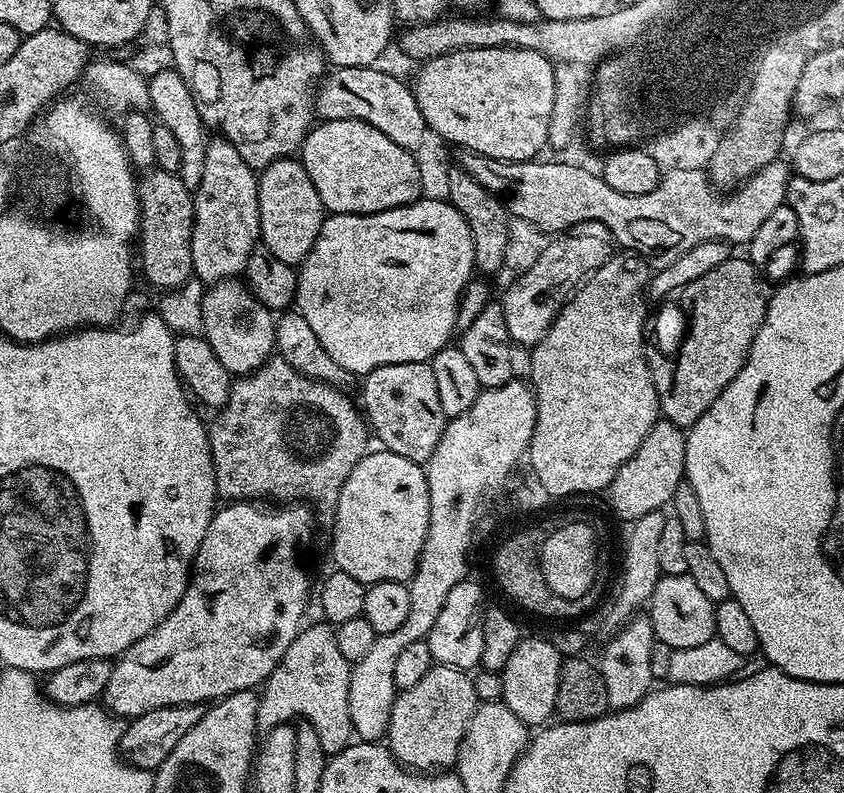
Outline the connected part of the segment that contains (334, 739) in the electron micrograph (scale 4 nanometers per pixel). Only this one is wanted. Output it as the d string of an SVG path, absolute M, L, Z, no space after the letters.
M327 622L319 623L301 627L294 642L290 642L286 654L280 659L279 666L264 681L262 696L265 701L280 700L281 721L292 722L297 718L308 720L310 726L318 730L318 738L322 738L322 750L335 754L354 740L350 722L352 665L338 651L335 627Z

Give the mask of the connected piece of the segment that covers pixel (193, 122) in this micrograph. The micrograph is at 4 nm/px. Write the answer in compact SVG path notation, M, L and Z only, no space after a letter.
M171 66L158 69L153 76L147 77L147 82L148 108L151 115L159 124L166 126L166 130L171 130L174 134L174 139L178 142L178 150L182 154L182 166L178 173L182 178L182 186L195 193L198 182L202 182L202 169L206 166L206 146L209 137L206 135L194 98L190 94L190 88Z

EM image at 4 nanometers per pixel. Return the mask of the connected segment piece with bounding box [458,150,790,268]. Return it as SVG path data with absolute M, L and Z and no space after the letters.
M467 150L459 154L461 155L458 160L459 167L465 168L476 182L493 192L513 217L532 223L544 234L563 234L578 222L591 220L600 222L602 226L606 226L606 230L610 230L613 241L619 247L620 244L624 247L621 249L631 250L636 254L646 254L647 259L656 268L670 266L674 258L686 254L686 250L694 250L694 246L702 242L723 240L729 246L747 245L748 241L754 238L758 226L762 226L762 222L766 222L770 213L778 210L778 206L785 203L790 179L789 165L785 161L784 165L783 159L777 158L762 170L755 172L735 190L723 192L708 179L708 173L703 167L672 166L661 175L658 186L654 186L650 194L618 194L618 190L610 190L610 186L606 186L603 175L596 173L595 176L592 173L595 171L588 166L559 162L547 164L544 158L499 160Z

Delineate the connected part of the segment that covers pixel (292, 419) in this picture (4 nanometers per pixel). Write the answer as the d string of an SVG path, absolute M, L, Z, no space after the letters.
M270 358L258 370L248 373L247 376L233 379L230 398L224 403L223 408L219 409L219 411L213 415L216 417L213 418L212 424L210 420L210 423L207 425L210 454L214 462L217 497L224 502L260 502L265 498L271 498L276 502L307 501L313 509L316 507L322 515L331 517L336 511L338 494L342 490L342 486L346 482L350 470L354 470L356 463L365 456L370 448L370 445L368 445L368 436L370 440L369 425L366 423L357 401L355 399L353 400L354 401L344 393L344 390L337 387L337 385L324 384L320 380L312 380L308 376L298 374L298 370L294 370L294 366L290 366L290 362L279 358Z

